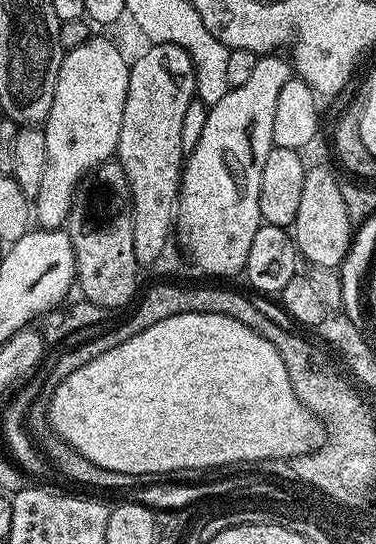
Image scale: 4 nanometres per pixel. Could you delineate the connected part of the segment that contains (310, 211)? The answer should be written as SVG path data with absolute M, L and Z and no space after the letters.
M310 166L303 181L303 198L299 201L297 220L291 228L297 240L297 249L302 260L313 267L341 266L351 242L351 224L347 217L347 205L343 205L341 183L325 167Z

